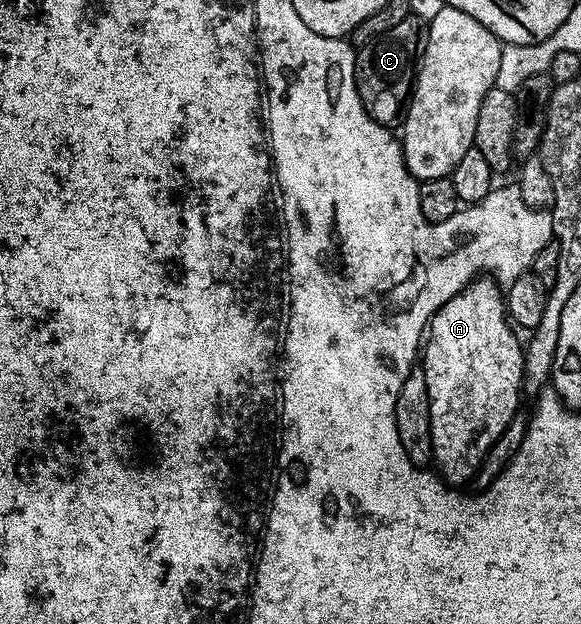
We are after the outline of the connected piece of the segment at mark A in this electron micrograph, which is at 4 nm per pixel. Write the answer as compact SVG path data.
M489 278L478 279L464 288L429 320L427 339L423 344L423 371L431 414L432 463L446 485L465 486L472 481L492 444L503 430L507 430L507 422L511 422L513 415L522 407L525 349L522 341L517 341L516 334L507 315L503 289Z

